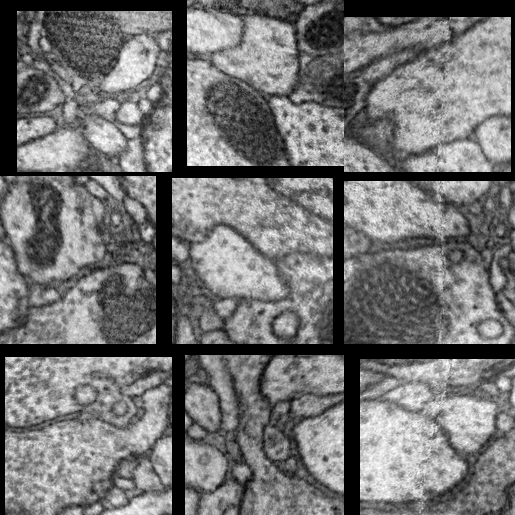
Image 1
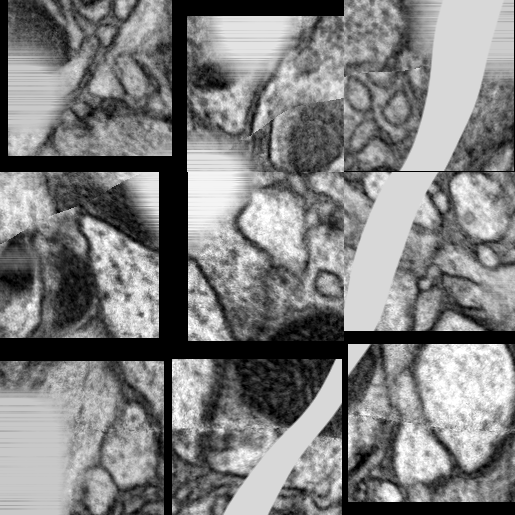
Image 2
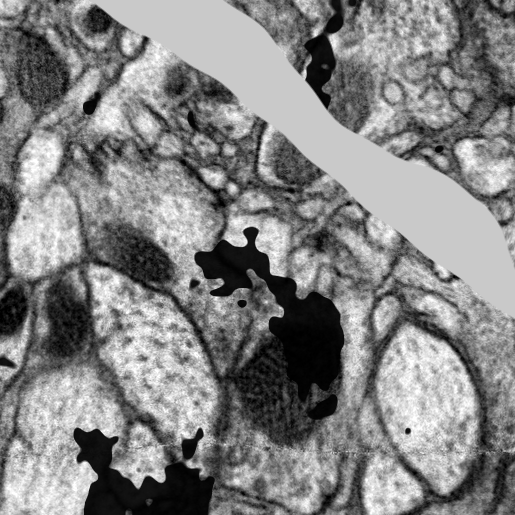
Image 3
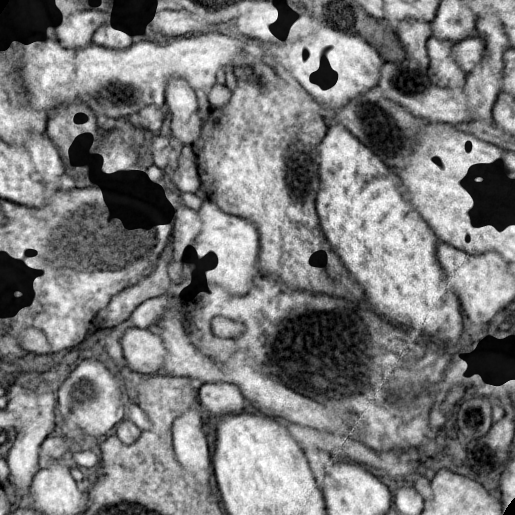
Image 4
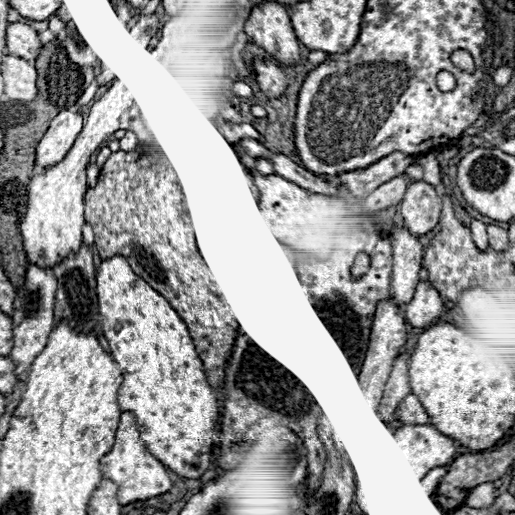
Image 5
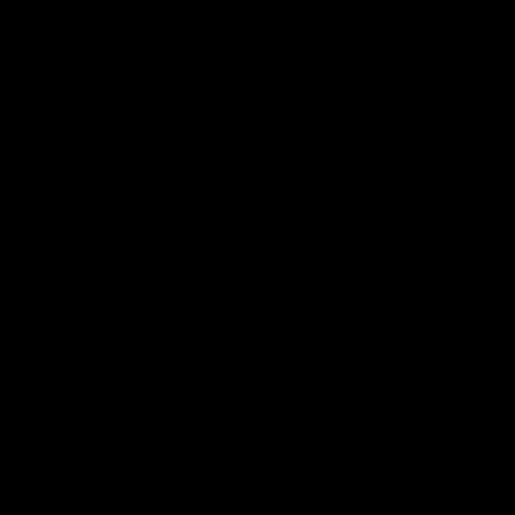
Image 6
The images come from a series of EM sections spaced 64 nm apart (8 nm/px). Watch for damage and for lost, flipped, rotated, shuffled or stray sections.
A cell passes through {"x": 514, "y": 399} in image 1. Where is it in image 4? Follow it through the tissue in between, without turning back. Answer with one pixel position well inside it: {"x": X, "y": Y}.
{"x": 409, "y": 503}

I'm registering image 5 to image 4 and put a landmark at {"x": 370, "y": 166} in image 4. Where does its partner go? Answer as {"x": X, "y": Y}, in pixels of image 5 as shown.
{"x": 109, "y": 319}

